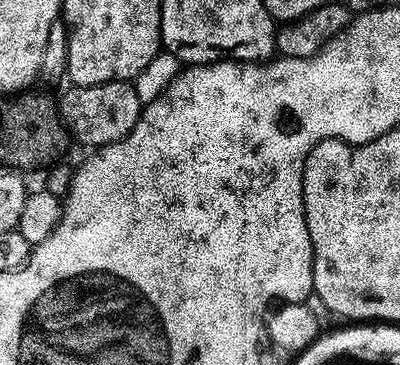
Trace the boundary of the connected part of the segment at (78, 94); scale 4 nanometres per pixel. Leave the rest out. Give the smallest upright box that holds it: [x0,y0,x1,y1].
[58,80,142,150]

